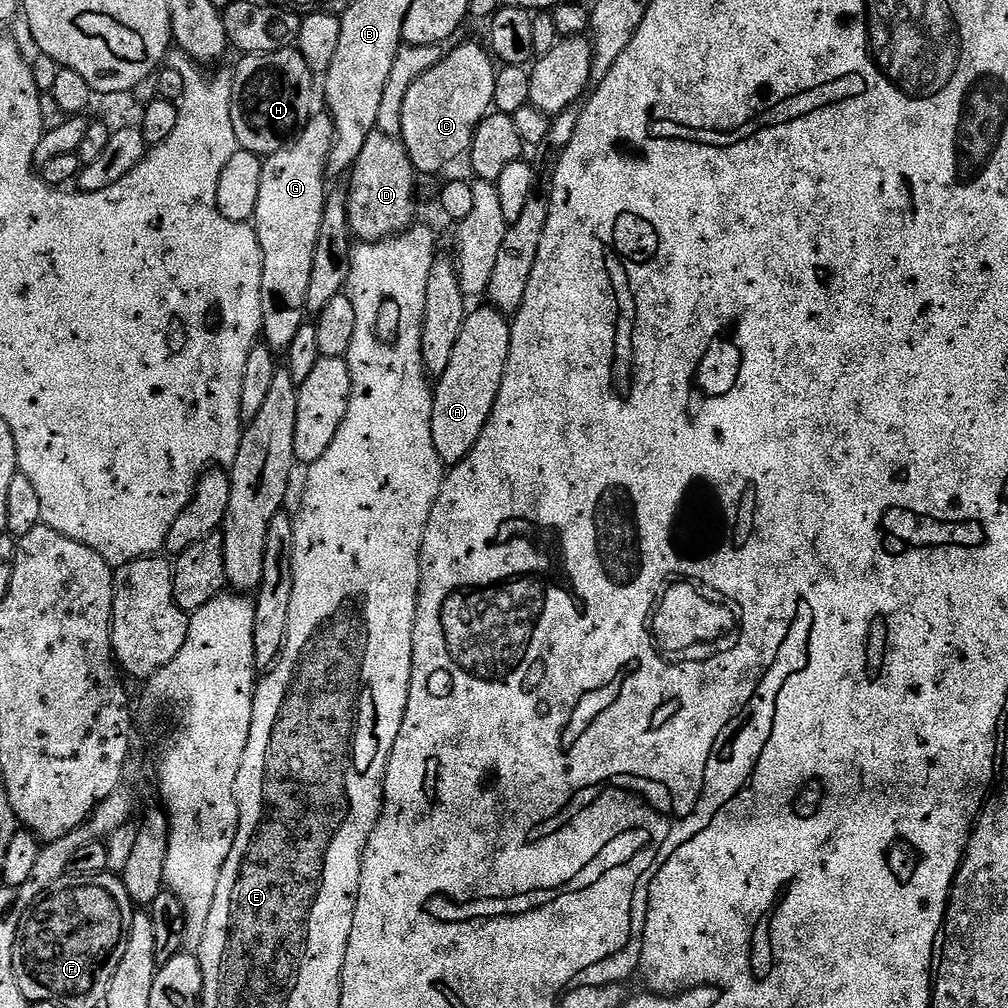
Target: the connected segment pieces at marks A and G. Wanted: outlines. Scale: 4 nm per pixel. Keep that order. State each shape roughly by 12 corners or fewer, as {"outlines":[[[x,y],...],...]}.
{"outlines":[[[465,315],[435,381],[434,446],[445,465],[478,442],[510,354],[509,317]],[[327,111],[264,160],[254,217],[262,340],[306,323],[336,127]]]}

